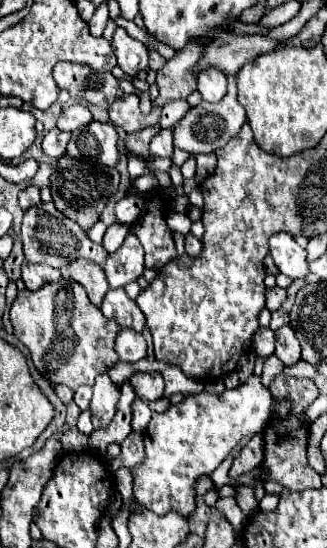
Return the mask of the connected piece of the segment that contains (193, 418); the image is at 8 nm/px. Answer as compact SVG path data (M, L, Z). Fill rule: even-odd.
M250 376L244 384L222 394L200 392L180 404L170 404L166 412L152 412L144 436L146 458L132 468L134 500L158 516L178 512L188 518L196 510L196 480L208 476L246 436L258 434L270 422L270 392L260 384L260 376Z

